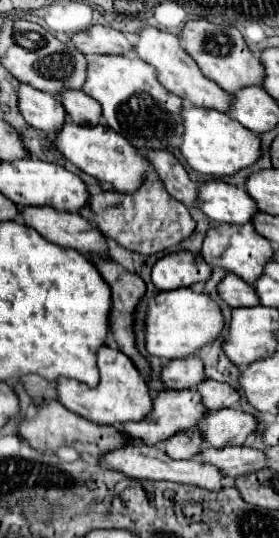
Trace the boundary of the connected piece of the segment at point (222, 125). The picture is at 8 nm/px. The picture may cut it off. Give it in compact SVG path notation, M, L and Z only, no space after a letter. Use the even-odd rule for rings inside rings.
M186 107L182 111L184 117L184 141L182 141L182 155L190 163L190 167L198 173L210 177L228 177L254 165L262 155L260 137L246 127L242 127L236 119L226 113L202 107Z

